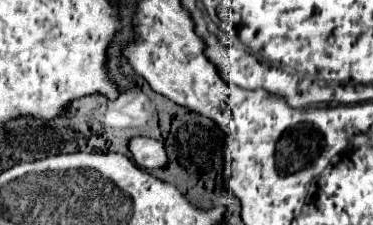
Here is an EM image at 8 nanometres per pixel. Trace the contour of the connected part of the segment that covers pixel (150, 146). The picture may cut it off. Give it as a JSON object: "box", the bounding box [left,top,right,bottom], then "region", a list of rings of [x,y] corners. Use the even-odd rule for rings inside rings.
{"box":[129,137,167,169],"region":[[[133,137],[129,141],[129,151],[133,153],[133,159],[143,169],[157,169],[167,165],[167,153],[165,147],[149,137]]]}

